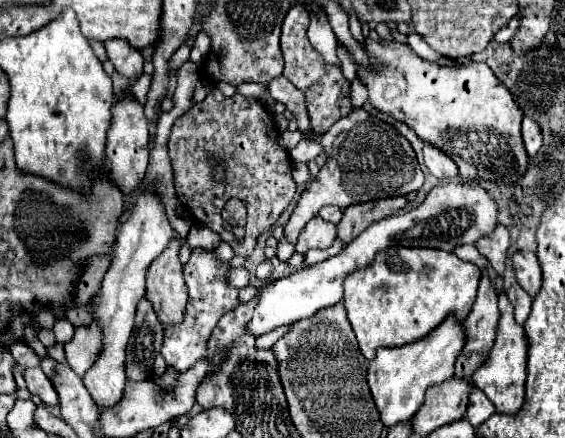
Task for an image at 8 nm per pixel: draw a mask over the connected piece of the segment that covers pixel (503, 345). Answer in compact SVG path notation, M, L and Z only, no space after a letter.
M505 294L499 296L499 326L497 326L497 338L493 344L493 350L487 358L485 364L477 368L473 374L473 384L481 390L485 390L487 398L495 404L497 412L503 414L517 414L523 406L523 396L525 396L525 378L527 378L527 334L521 324L515 322L513 318L513 306L507 300Z

